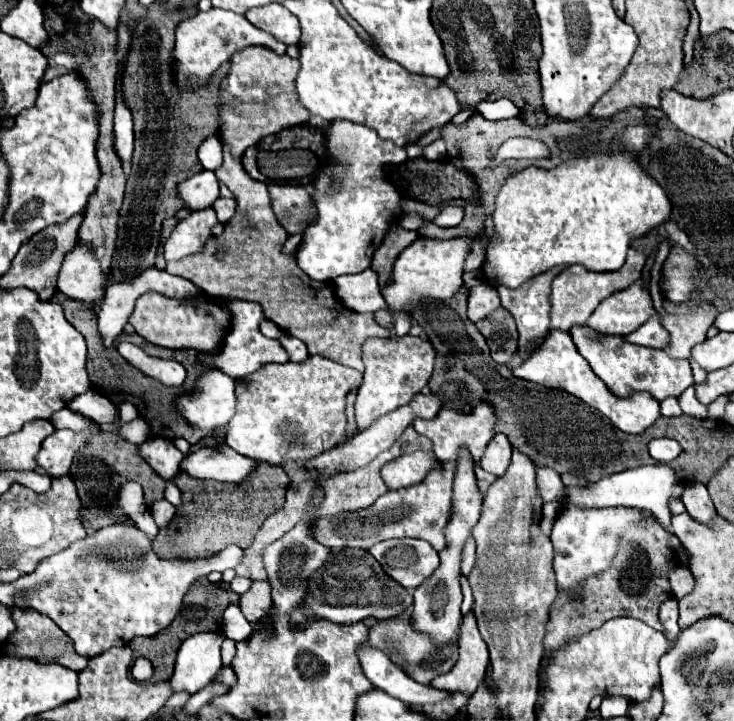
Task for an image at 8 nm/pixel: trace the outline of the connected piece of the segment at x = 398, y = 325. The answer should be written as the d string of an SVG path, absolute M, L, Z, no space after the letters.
M396 314L394 334L396 334L396 336L404 336L404 334L408 334L410 328L412 328L412 320L410 320L406 314Z

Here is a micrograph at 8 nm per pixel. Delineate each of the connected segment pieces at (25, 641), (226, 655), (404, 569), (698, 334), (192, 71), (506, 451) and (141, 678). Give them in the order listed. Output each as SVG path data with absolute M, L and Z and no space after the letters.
M12 610L12 618L16 622L16 632L2 646L2 652L26 656L26 658L38 660L42 664L56 662L56 664L62 664L66 668L72 668L74 672L80 672L80 670L84 670L88 666L88 656L78 654L74 650L74 646L72 646L72 638L68 638L68 634L64 634L50 618L44 618L42 614L36 614L34 610L26 610L26 612Z
M227 637L225 638L226 639L223 641L221 646L221 660L223 666L230 665L232 658L234 658L234 654L236 653L236 642Z
M416 538L382 540L370 548L370 554L404 588L420 586L440 562L438 552L426 540Z
M704 302L690 314L660 316L664 328L670 332L670 344L664 352L672 358L690 358L690 350L706 340L706 330L712 326L716 314L716 308Z
M212 8L208 12L198 12L192 18L186 18L176 28L176 44L172 50L172 70L174 82L180 90L196 90L206 88L212 80L212 74L220 68L220 64L228 62L234 52L252 45L262 45L274 50L276 54L286 52L286 44L272 35L253 26L244 16L220 8Z
M496 434L488 444L480 460L480 466L494 476L502 476L510 464L510 454L512 454L512 446L508 438L504 434Z
M136 658L134 666L132 666L132 678L136 682L146 682L146 680L150 680L152 674L154 674L152 664L146 658Z

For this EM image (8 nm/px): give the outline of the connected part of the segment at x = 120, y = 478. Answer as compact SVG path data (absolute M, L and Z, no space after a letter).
M98 432L92 434L86 440L86 446L80 448L74 454L74 462L70 466L70 474L72 480L76 482L78 488L78 496L84 504L96 504L96 502L112 502L114 494L116 494L116 486L124 484L124 482L140 482L144 488L144 498L148 504L162 500L164 498L164 488L166 488L166 480L156 474L148 462L138 454L138 446L124 440L118 432Z

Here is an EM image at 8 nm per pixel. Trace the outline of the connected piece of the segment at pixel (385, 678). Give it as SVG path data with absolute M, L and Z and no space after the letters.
M364 642L356 650L356 654L360 658L360 666L368 676L368 680L386 694L402 700L404 704L428 704L450 698L450 694L444 690L436 690L432 686L414 682L382 650L370 646L368 642Z

